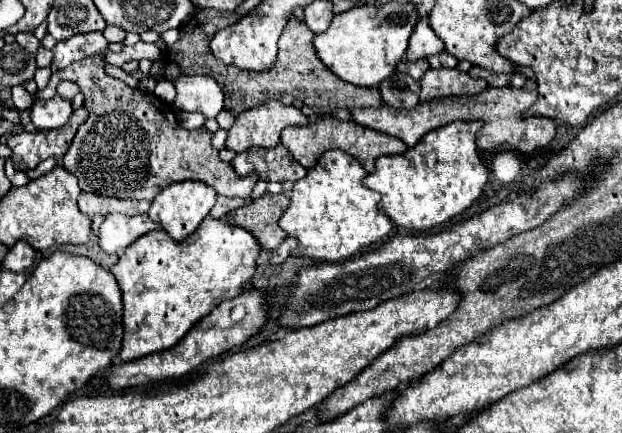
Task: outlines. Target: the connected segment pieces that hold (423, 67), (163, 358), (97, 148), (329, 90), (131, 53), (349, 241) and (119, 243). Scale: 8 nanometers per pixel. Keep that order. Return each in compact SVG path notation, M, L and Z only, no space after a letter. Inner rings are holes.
M421 59L421 61L413 61L413 63L407 63L407 61L401 61L401 65L397 65L397 71L401 73L409 73L413 79L421 79L423 73L429 69L429 63L427 59Z
M243 291L239 297L231 301L219 303L209 315L205 315L177 345L173 345L167 351L151 353L141 359L135 359L131 363L119 363L109 367L109 377L105 377L105 383L111 389L125 389L125 387L137 387L137 385L149 385L149 383L161 383L165 379L175 379L181 375L191 373L195 367L205 363L211 357L217 357L235 345L245 343L251 335L255 335L267 315L267 301L259 291Z
M85 57L73 65L69 65L63 71L53 71L45 89L34 94L35 99L51 99L56 95L56 87L59 81L73 81L81 87L81 93L85 97L85 109L89 109L89 117L85 123L79 127L77 135L73 137L65 157L63 157L63 167L69 169L79 179L79 187L85 193L95 193L95 195L107 195L107 197L117 197L117 199L147 199L153 201L153 197L167 185L175 181L203 181L211 185L219 195L225 197L241 197L249 201L249 195L253 191L253 185L257 181L257 175L251 173L247 177L237 177L231 163L225 163L219 159L217 149L211 147L211 133L205 129L195 129L187 131L179 125L175 113L167 103L163 103L159 97L153 93L143 93L139 89L131 89L125 85L121 79L113 79L103 73L103 59L101 57Z
M293 15L289 17L287 27L279 39L277 65L273 65L273 69L267 69L261 73L243 71L243 69L235 69L235 67L221 63L211 53L205 53L205 69L201 69L201 73L211 75L219 83L225 95L225 111L233 115L251 107L259 107L265 101L281 101L285 105L291 105L295 99L299 99L301 103L305 103L307 107L313 107L315 111L321 111L323 115L327 109L333 109L333 107L361 109L361 107L381 105L379 89L365 89L365 87L349 85L337 79L333 73L329 73L329 69L325 69L325 65L315 55L311 39L313 39L313 33L309 33L309 27Z
M139 41L133 47L123 47L123 51L119 51L119 53L107 51L105 59L107 59L107 63L111 63L115 67L121 67L123 63L127 63L131 59L137 59L137 61L139 59L151 59L151 61L159 59L161 51L163 51L161 43L143 43L143 41Z
M333 149L325 151L317 165L293 185L291 203L279 219L279 227L299 241L295 255L339 263L391 235L393 223L379 211L377 193L361 185L363 177L363 167L349 153Z
M111 213L105 217L105 221L99 229L99 247L105 253L121 253L137 237L141 237L149 231L157 231L157 229L161 229L161 225L153 223L149 219L149 215L127 217L127 215Z

